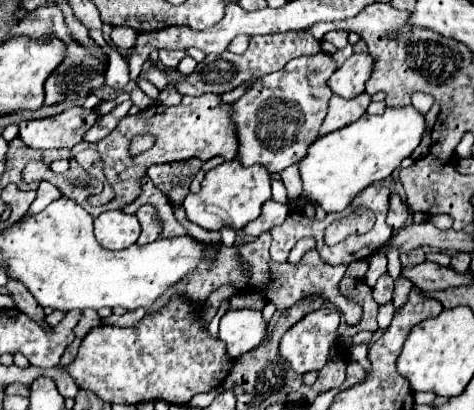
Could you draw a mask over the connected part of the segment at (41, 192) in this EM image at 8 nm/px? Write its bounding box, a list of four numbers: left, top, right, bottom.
[19,181,63,224]

